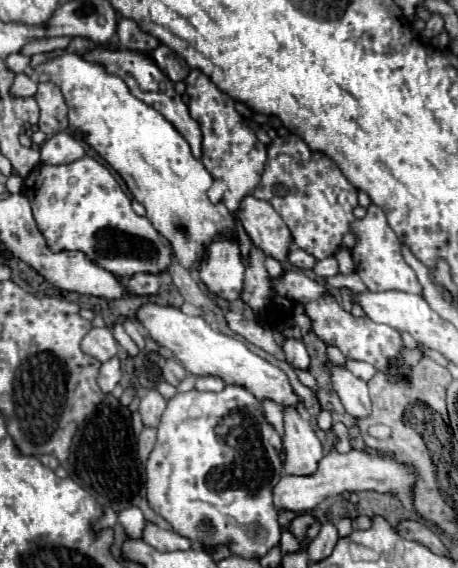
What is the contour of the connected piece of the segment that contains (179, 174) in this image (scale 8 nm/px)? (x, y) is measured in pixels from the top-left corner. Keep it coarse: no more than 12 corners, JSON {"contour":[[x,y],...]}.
{"contour":[[64,53],[34,69],[62,89],[70,133],[198,269],[234,231],[186,139],[128,85]]}

